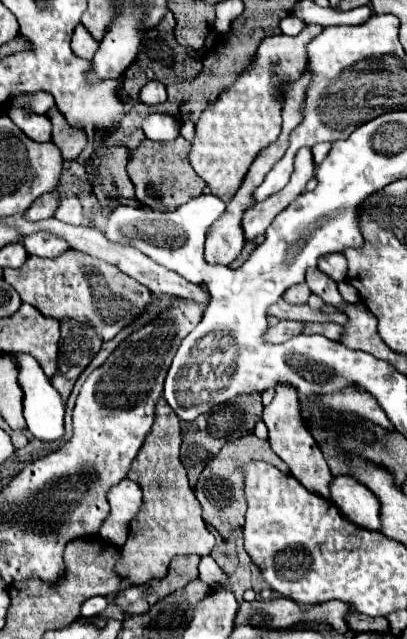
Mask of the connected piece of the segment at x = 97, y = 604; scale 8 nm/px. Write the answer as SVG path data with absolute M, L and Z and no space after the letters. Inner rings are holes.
M104 596L88 598L88 600L82 604L82 616L84 616L84 618L98 616L100 612L104 612L104 608L106 608L106 598L104 598Z

